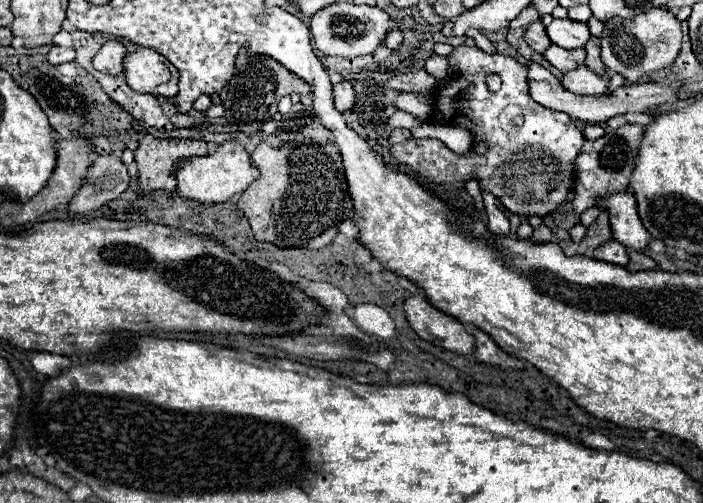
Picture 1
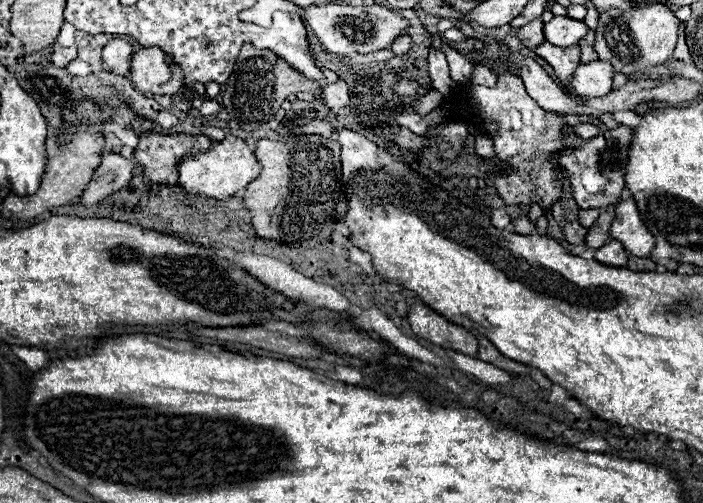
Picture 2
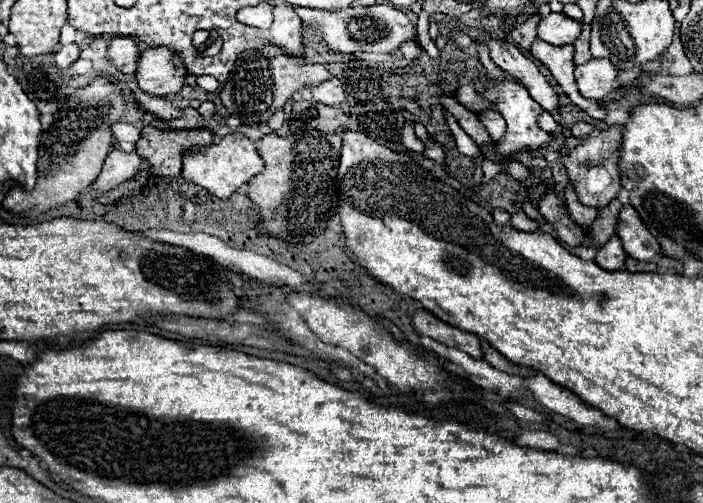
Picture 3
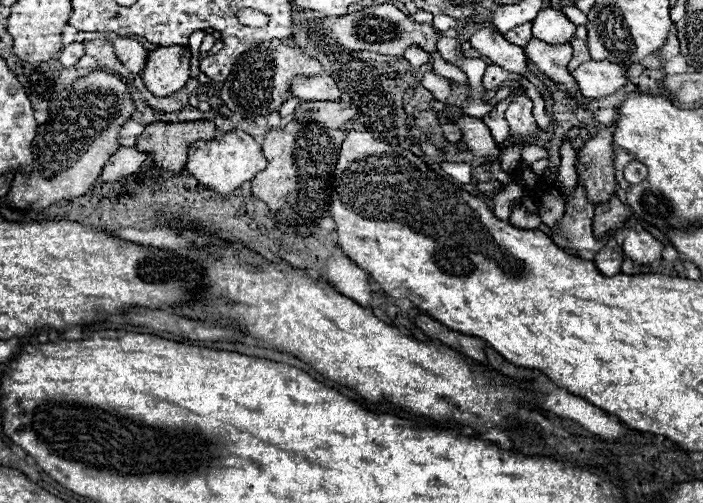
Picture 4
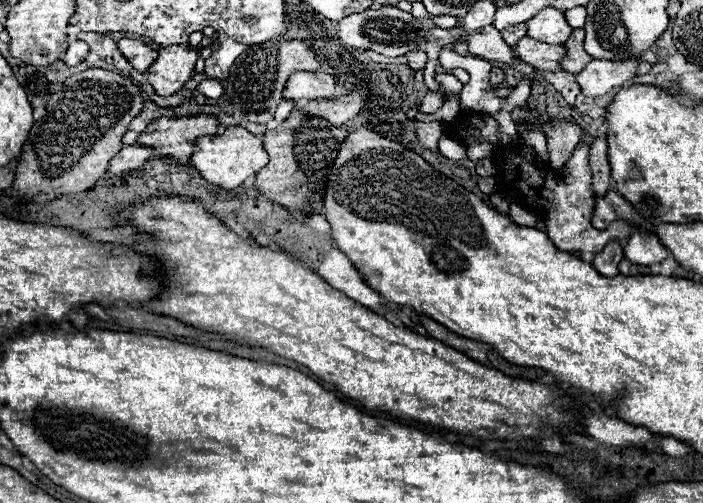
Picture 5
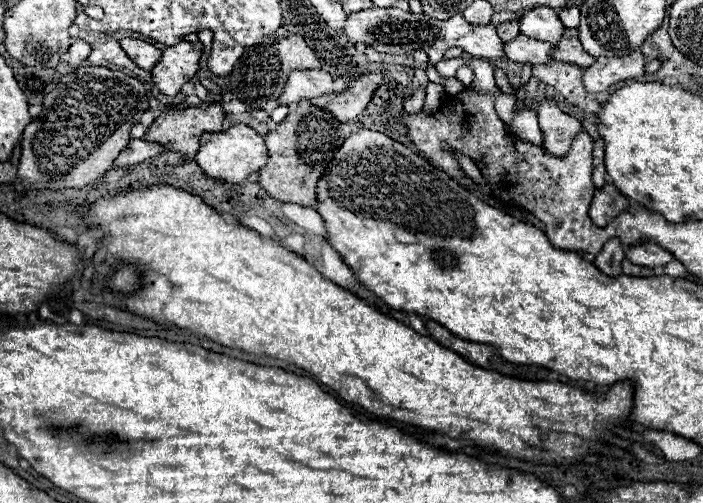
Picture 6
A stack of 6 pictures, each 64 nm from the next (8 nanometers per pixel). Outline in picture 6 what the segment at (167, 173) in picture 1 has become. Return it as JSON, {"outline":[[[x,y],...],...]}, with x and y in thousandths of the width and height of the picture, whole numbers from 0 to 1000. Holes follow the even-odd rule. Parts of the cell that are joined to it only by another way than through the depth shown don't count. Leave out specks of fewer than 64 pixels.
{"outline":[[[310,203],[233,223],[211,254],[205,278],[228,278],[239,298],[250,294],[265,310],[276,310],[284,294],[284,266],[316,258],[319,231],[321,223]]]}

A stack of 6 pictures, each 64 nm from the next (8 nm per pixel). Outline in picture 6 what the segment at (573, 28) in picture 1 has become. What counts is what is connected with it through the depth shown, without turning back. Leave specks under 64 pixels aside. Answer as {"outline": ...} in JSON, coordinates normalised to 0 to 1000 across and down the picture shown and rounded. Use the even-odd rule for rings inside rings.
{"outline":[[[760,16],[740,36],[740,64],[754,76],[788,87],[797,80],[802,52],[785,16]]]}

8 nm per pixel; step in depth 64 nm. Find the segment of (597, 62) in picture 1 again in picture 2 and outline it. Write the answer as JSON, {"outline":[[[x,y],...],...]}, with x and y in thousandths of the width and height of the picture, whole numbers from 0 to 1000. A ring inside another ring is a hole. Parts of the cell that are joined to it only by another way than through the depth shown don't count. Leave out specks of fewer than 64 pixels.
{"outline":[[[836,60],[836,68],[831,72],[831,80],[825,80],[825,123],[836,127],[839,119],[848,119],[848,103],[845,103],[845,60]]]}

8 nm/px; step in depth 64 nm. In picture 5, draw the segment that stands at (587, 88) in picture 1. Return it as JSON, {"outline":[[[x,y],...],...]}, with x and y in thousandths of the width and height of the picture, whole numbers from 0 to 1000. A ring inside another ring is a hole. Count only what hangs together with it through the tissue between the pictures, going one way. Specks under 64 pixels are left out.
{"outline":[[[908,115],[893,119],[842,119],[825,147],[819,147],[819,159],[828,175],[828,183],[839,195],[856,191],[868,183],[871,175],[893,167],[908,147]]]}

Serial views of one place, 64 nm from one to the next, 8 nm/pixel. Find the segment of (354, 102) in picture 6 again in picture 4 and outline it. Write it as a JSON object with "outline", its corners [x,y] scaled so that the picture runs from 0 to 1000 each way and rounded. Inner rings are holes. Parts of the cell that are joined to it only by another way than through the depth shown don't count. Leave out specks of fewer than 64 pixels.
{"outline":[[[427,203],[418,219],[418,235],[438,243],[455,243],[464,254],[486,254],[504,235],[509,207],[504,203]]]}

